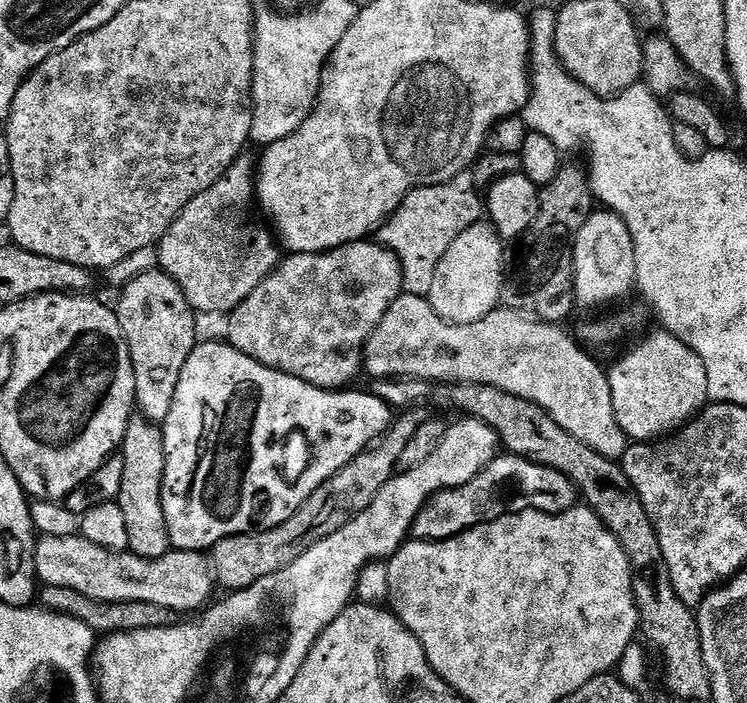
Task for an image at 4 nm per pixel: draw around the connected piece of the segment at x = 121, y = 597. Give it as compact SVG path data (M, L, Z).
M79 534L37 539L36 575L45 585L66 586L107 604L154 602L154 606L166 606L177 614L195 613L213 599L212 565L204 552L170 550L162 558L147 560L129 551L111 552L102 546L94 546L94 542Z

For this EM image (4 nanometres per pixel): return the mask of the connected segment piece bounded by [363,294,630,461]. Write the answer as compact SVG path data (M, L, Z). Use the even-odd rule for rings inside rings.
M402 294L390 306L390 310L386 310L382 322L378 322L378 326L370 334L368 343L364 345L363 371L365 373L369 372L369 377L372 378L411 378L414 380L427 380L429 382L443 382L445 384L489 384L498 390L506 390L518 398L526 398L530 403L538 405L542 411L550 414L550 418L554 418L554 422L558 422L558 426L562 426L562 430L566 430L571 436L578 438L578 442L590 446L590 450L602 454L608 460L619 461L621 457L623 457L624 451L628 449L630 441L618 426L618 420L614 418L614 406L610 398L610 386L608 385L605 369L603 367L600 369L599 366L563 332L564 330L563 327L546 324L543 320L537 320L525 313L516 312L512 308L503 306L497 307L496 311L490 314L486 314L486 318L482 318L478 322L449 324L448 321L436 315L436 311L434 311L432 305L428 303L425 297Z

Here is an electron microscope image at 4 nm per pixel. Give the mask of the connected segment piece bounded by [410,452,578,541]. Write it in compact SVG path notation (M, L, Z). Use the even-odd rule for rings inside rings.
M508 452L497 455L465 486L447 488L431 496L412 523L410 534L416 540L444 541L511 513L562 513L577 502L578 493L568 476Z

